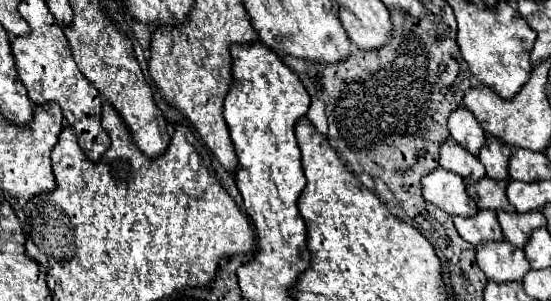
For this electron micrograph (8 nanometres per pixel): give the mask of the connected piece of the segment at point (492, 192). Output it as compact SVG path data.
M482 177L476 183L468 183L466 191L470 191L470 197L474 197L476 205L480 209L504 209L514 213L516 209L510 205L508 197L506 197L506 187L508 181L496 181L490 177Z

